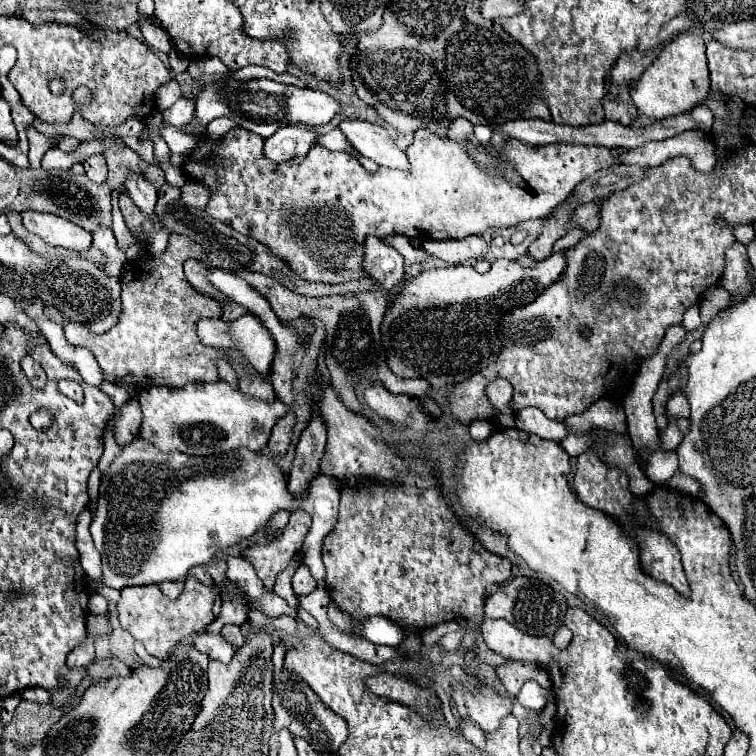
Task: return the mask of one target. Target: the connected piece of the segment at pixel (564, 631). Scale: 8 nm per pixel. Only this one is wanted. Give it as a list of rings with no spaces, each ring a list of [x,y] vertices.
[[[562,626],[562,628],[554,634],[554,646],[556,646],[556,648],[560,648],[560,650],[568,648],[570,640],[572,640],[572,632],[570,632],[566,626]]]

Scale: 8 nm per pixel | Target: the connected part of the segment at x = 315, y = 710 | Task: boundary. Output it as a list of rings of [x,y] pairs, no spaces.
[[[282,670],[278,676],[274,676],[274,730],[288,728],[292,736],[302,736],[306,742],[312,744],[316,752],[338,752],[338,748],[348,740],[348,726],[346,722],[324,708],[324,704],[318,700],[318,696],[300,680],[296,680],[294,674],[288,676],[286,670]]]

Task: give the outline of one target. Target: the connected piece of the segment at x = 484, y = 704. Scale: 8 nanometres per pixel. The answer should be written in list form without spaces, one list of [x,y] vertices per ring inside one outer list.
[[[484,686],[478,694],[454,688],[452,698],[456,702],[458,716],[464,720],[474,720],[486,734],[498,730],[502,718],[512,712],[512,700],[490,686]]]

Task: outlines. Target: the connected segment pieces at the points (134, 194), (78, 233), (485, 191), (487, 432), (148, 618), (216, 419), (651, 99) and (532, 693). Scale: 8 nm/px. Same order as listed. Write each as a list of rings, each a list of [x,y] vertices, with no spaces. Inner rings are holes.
[[[132,178],[126,182],[126,190],[130,194],[130,198],[134,200],[134,204],[148,216],[154,216],[154,206],[158,200],[158,194],[154,190],[154,186],[142,178]]]
[[[22,212],[24,228],[30,234],[40,236],[50,246],[60,246],[66,250],[86,252],[92,244],[90,232],[80,228],[78,224],[54,216],[54,214],[42,214],[42,212]]]
[[[236,128],[232,132],[228,132],[222,140],[214,142],[210,140],[208,136],[202,136],[200,138],[200,146],[196,152],[192,152],[184,164],[184,174],[188,178],[194,178],[194,180],[200,180],[202,184],[206,184],[212,192],[210,196],[210,202],[206,206],[206,212],[216,218],[216,220],[222,220],[224,224],[232,226],[234,230],[262,242],[264,246],[268,246],[268,250],[282,258],[284,262],[288,262],[288,266],[292,268],[292,272],[296,272],[300,278],[304,280],[310,280],[310,282],[328,282],[328,284],[340,284],[340,282],[346,282],[346,280],[358,280],[358,278],[366,278],[368,274],[364,272],[362,268],[362,254],[364,254],[364,240],[366,236],[375,235],[377,237],[384,238],[385,236],[400,234],[408,238],[419,238],[428,240],[462,240],[466,236],[472,236],[472,234],[484,234],[488,228],[510,228],[510,226],[518,226],[520,222],[526,222],[526,220],[532,220],[532,218],[546,218],[558,204],[562,204],[568,194],[574,190],[574,186],[578,182],[582,182],[584,178],[592,176],[594,172],[602,170],[602,168],[608,168],[612,162],[614,162],[614,150],[612,148],[602,148],[602,146],[582,146],[582,144],[546,144],[546,146],[530,146],[526,142],[518,142],[518,140],[508,140],[502,148],[494,148],[492,144],[480,144],[474,136],[468,138],[468,142],[474,144],[476,150],[484,150],[486,154],[490,154],[492,158],[500,160],[500,164],[512,164],[512,170],[526,182],[526,186],[518,186],[514,184],[512,180],[506,180],[504,174],[490,174],[486,172],[484,168],[478,166],[478,162],[470,156],[470,152],[466,150],[464,144],[458,144],[450,138],[440,138],[436,134],[432,134],[430,130],[426,128],[420,128],[416,134],[414,134],[414,142],[410,144],[410,148],[406,148],[406,156],[410,160],[410,170],[402,172],[402,170],[386,170],[386,168],[380,168],[378,172],[370,174],[366,172],[348,152],[330,152],[326,150],[324,146],[314,146],[310,150],[308,156],[298,156],[298,158],[292,158],[288,162],[282,162],[282,164],[276,164],[276,162],[270,162],[262,156],[262,146],[264,146],[264,140],[252,132],[246,132],[244,128]]]
[[[474,420],[470,424],[470,434],[474,440],[486,440],[495,430],[496,428],[490,420]]]
[[[188,574],[185,580],[182,594],[176,600],[170,600],[162,594],[158,584],[148,584],[148,586],[128,586],[120,592],[120,602],[118,602],[118,614],[120,614],[120,624],[126,632],[138,640],[148,654],[166,660],[168,658],[168,648],[172,648],[176,642],[180,642],[186,636],[202,632],[208,624],[212,624],[212,604],[218,598],[230,596],[232,600],[242,600],[244,604],[250,604],[250,598],[240,590],[236,582],[226,580],[224,586],[204,586],[198,580]]]
[[[224,380],[184,388],[150,388],[140,392],[138,401],[143,412],[139,436],[162,452],[178,450],[188,456],[214,456],[236,448],[260,452],[272,426],[288,414],[288,406],[280,398],[270,404],[242,394]]]
[[[682,32],[674,40],[670,40],[664,46],[664,50],[660,50],[660,54],[654,58],[650,68],[640,76],[636,86],[630,88],[630,96],[638,112],[652,120],[662,120],[690,112],[708,96],[708,92],[710,78],[704,54],[704,40],[696,32]]]
[[[526,680],[524,686],[520,688],[520,692],[516,694],[516,702],[520,702],[528,710],[540,712],[546,706],[546,702],[548,702],[548,690],[542,688],[534,680]]]

